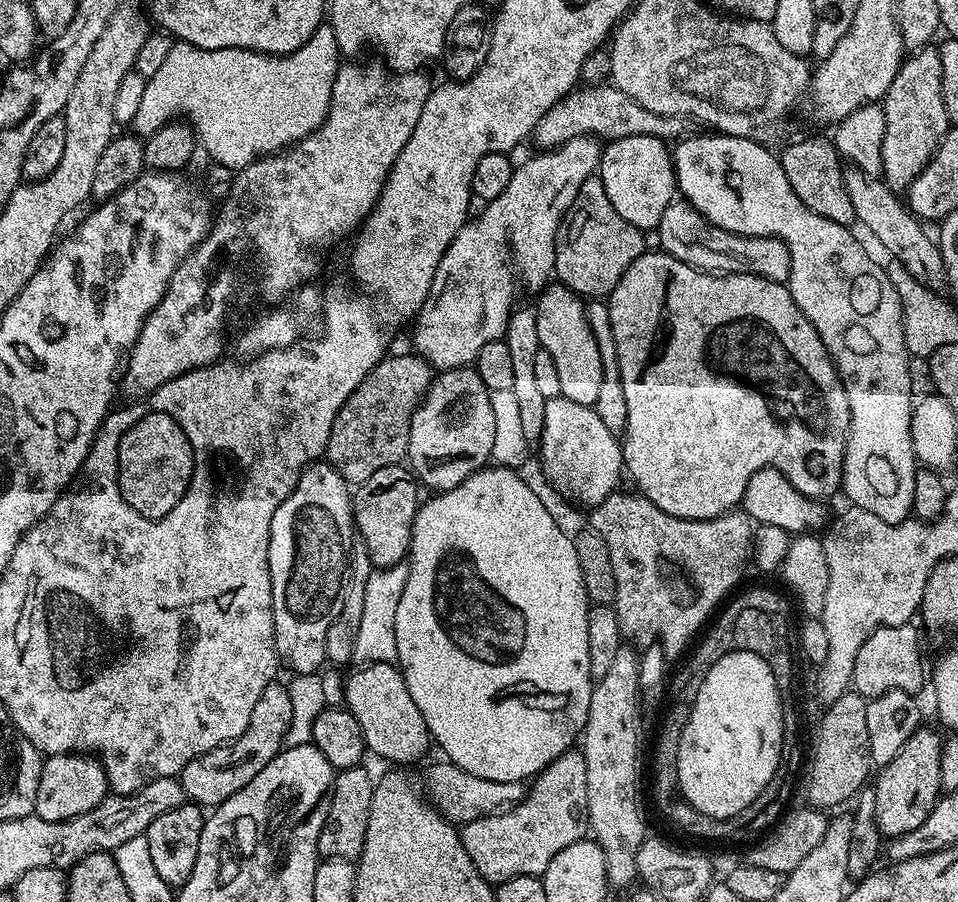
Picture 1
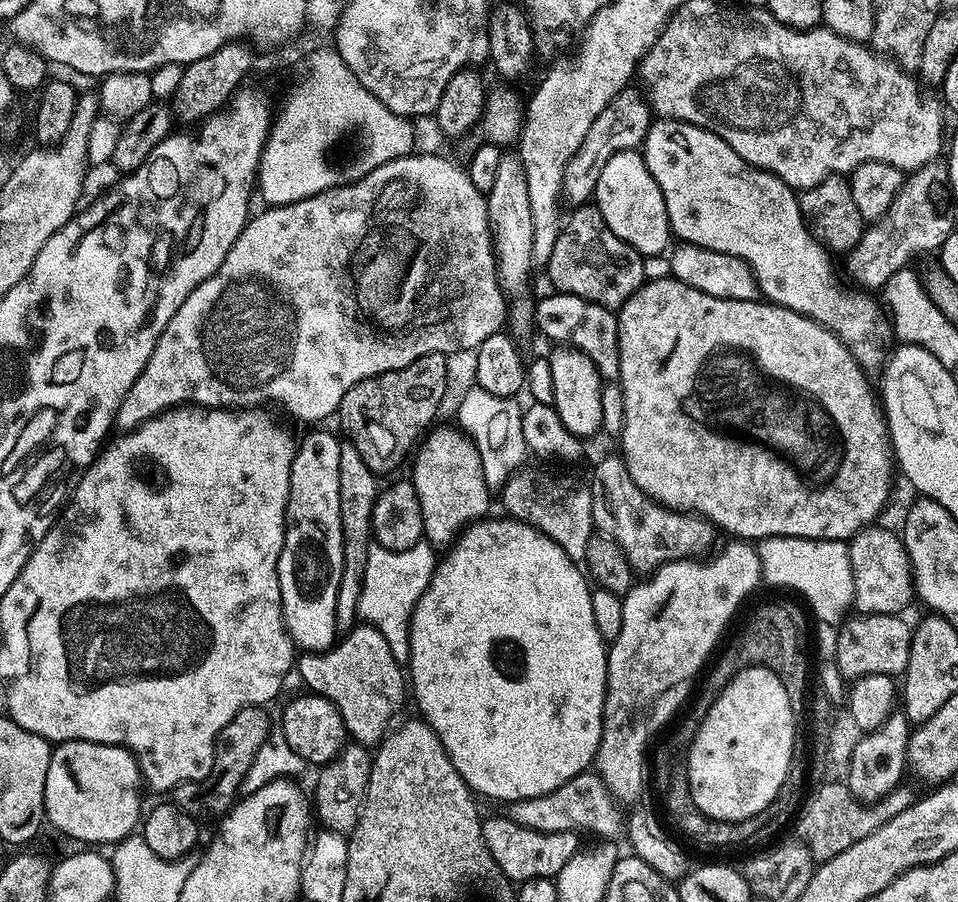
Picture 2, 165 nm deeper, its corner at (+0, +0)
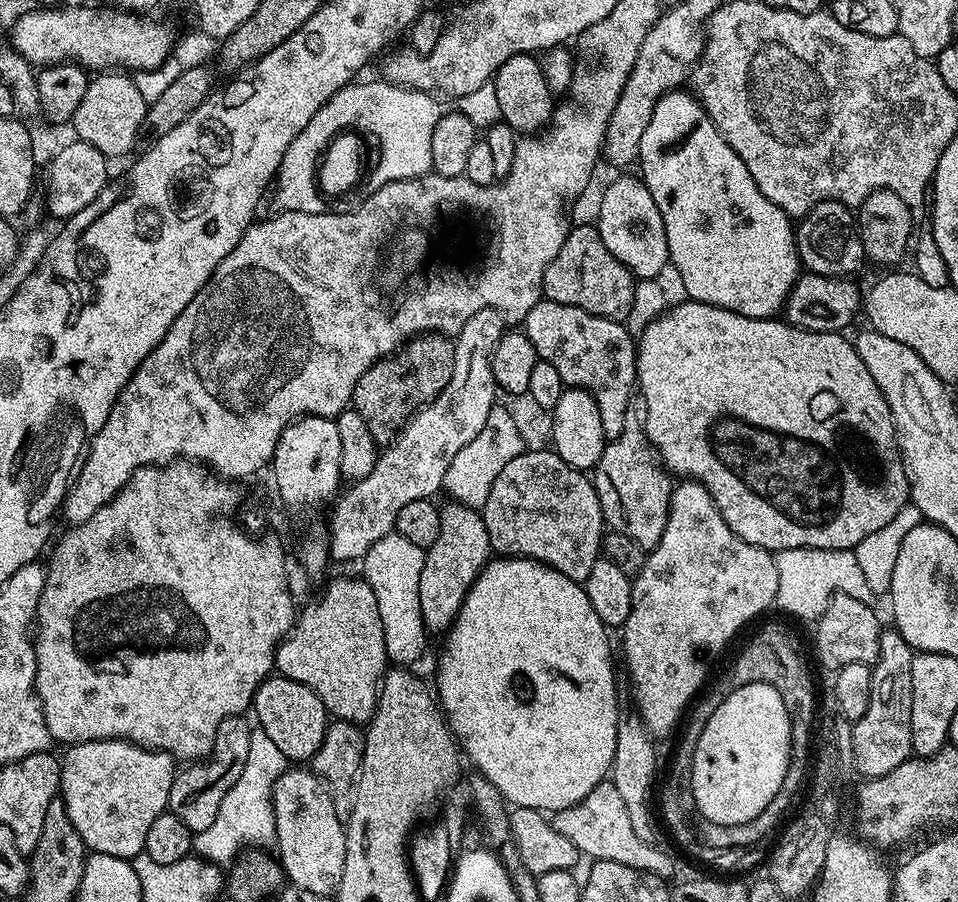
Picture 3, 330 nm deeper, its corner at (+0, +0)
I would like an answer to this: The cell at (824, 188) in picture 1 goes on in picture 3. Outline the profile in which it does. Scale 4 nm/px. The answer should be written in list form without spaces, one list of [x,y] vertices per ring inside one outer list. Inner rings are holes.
[[[823,200],[804,216],[799,217],[794,231],[796,252],[800,256],[801,265],[809,272],[852,278],[857,275],[855,272],[866,264],[858,220],[849,205],[839,204],[836,200]]]

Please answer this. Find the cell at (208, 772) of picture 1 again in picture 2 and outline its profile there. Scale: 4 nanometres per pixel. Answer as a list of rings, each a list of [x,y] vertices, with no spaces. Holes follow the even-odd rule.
[[[263,707],[240,708],[234,718],[220,731],[220,737],[216,739],[216,757],[210,774],[201,780],[192,780],[188,784],[180,784],[174,790],[174,802],[179,808],[196,817],[197,821],[215,821],[224,815],[241,795],[242,780],[246,778],[246,772],[254,763],[254,756],[258,750],[268,741],[274,724],[268,721],[268,716]]]

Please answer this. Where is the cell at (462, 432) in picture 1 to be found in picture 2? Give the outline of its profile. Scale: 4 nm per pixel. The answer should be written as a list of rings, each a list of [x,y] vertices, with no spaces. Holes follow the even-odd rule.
[[[456,426],[433,427],[419,441],[411,464],[410,479],[418,494],[418,506],[422,506],[423,539],[429,544],[451,545],[467,525],[489,515],[490,490],[482,474],[482,458],[467,432]]]

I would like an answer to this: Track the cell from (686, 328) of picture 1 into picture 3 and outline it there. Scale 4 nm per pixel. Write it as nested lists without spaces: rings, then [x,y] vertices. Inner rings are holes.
[[[685,299],[683,303],[676,305],[673,303],[656,320],[650,322],[644,332],[638,336],[638,343],[636,345],[636,383],[638,385],[639,399],[644,402],[644,432],[648,435],[648,440],[652,444],[652,447],[656,449],[656,455],[661,465],[669,473],[675,474],[677,477],[680,475],[680,478],[695,480],[696,483],[705,488],[714,498],[714,502],[718,506],[722,518],[726,518],[726,526],[730,526],[730,530],[734,530],[734,534],[738,534],[738,538],[742,538],[759,548],[764,548],[767,552],[773,554],[782,550],[794,550],[795,548],[847,548],[853,550],[856,549],[864,538],[869,537],[871,533],[881,529],[882,526],[890,522],[902,510],[904,504],[909,503],[908,479],[906,478],[904,463],[900,457],[900,447],[896,441],[896,427],[894,426],[892,411],[882,394],[882,390],[878,390],[878,382],[874,382],[870,370],[866,370],[866,362],[862,362],[862,358],[858,358],[855,343],[849,337],[847,340],[847,335],[839,332],[811,332],[810,330],[802,330],[780,318],[769,318],[766,320],[746,318],[737,312],[731,312],[718,306],[703,304],[697,300]]]

